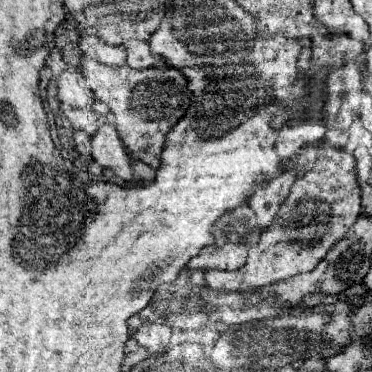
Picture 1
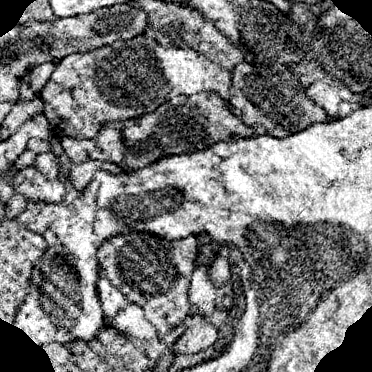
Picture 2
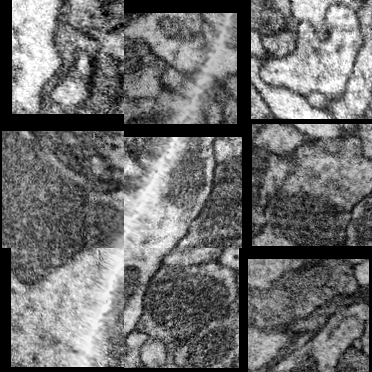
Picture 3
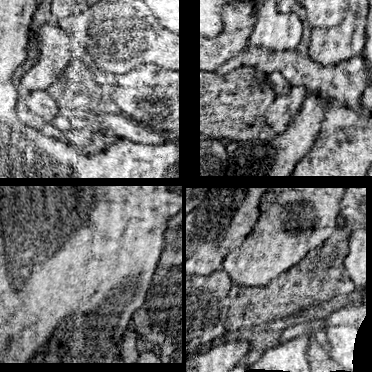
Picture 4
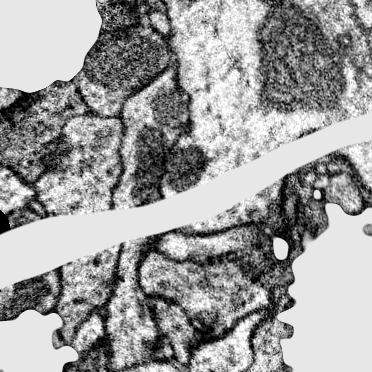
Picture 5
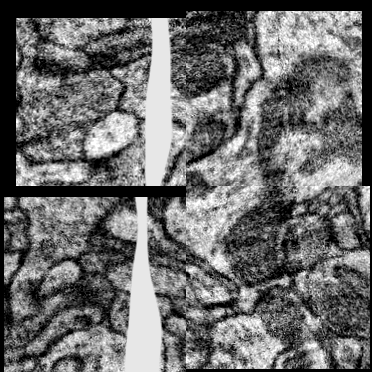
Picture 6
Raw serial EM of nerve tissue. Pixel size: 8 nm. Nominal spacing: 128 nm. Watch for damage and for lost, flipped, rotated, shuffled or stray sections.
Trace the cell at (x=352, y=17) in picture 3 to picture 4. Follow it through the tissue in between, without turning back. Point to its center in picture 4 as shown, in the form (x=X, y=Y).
(x=329, y=46)

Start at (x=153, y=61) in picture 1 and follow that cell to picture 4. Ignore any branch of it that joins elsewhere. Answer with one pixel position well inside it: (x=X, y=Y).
(x=348, y=82)

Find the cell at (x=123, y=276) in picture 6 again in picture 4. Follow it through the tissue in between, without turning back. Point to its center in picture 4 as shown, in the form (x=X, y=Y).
(x=229, y=105)

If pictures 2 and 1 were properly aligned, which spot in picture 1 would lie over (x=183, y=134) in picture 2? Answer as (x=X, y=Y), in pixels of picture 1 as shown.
(x=225, y=220)

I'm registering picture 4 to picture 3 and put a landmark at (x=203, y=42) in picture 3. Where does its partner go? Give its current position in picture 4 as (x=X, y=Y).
(x=236, y=22)

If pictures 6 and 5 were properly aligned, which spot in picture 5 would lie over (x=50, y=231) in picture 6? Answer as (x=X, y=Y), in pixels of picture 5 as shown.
(x=86, y=272)

